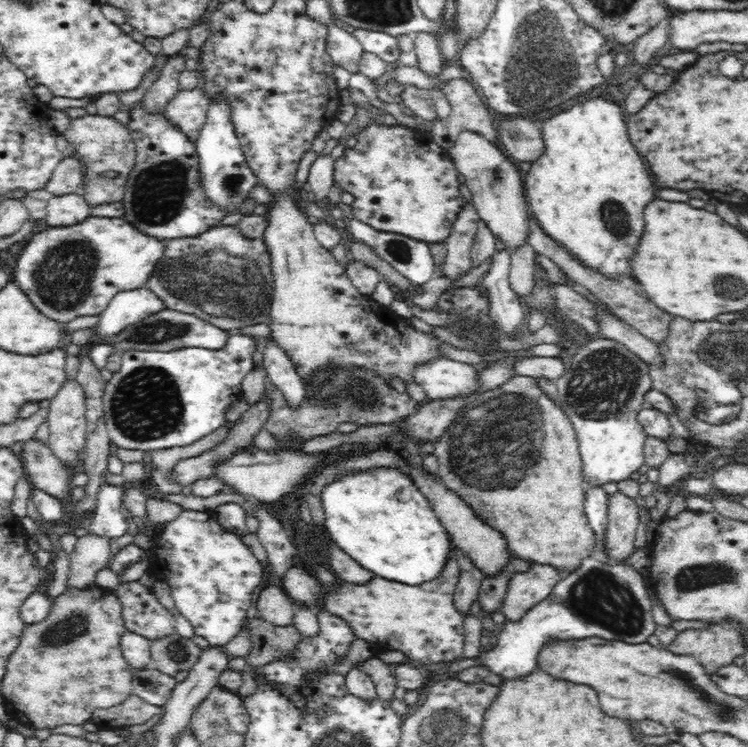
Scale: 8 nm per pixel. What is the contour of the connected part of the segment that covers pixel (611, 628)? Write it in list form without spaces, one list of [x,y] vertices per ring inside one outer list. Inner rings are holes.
[[[588,556],[582,560],[571,574],[563,576],[552,593],[516,622],[508,621],[503,626],[497,646],[482,656],[482,665],[490,668],[505,680],[526,677],[538,668],[537,660],[542,646],[551,641],[577,641],[582,639],[605,639],[627,644],[647,643],[657,632],[657,624],[652,615],[652,606],[647,593],[646,577],[642,576],[633,562],[618,565],[600,562]]]

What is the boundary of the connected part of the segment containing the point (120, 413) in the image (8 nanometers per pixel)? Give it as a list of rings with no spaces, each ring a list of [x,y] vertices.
[[[229,335],[224,347],[218,351],[210,351],[207,348],[181,348],[170,352],[154,352],[144,349],[128,349],[121,353],[122,366],[118,372],[113,373],[112,378],[106,383],[103,401],[103,411],[105,416],[105,425],[109,440],[114,440],[114,443],[119,448],[136,448],[136,450],[160,450],[160,448],[174,448],[174,446],[188,446],[198,438],[214,432],[219,429],[222,431],[227,424],[226,410],[230,408],[232,402],[236,402],[242,396],[241,382],[246,374],[252,370],[255,364],[256,340],[248,335]]]

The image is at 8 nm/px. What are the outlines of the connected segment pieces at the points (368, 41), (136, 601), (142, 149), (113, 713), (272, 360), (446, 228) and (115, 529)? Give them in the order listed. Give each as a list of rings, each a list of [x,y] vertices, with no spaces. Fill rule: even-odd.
[[[354,28],[350,32],[356,37],[356,40],[362,45],[366,52],[377,54],[387,63],[397,63],[400,58],[400,43],[398,37],[392,37],[385,32],[374,32],[370,30],[360,30]]]
[[[121,581],[116,588],[115,594],[122,604],[123,620],[129,632],[137,633],[150,642],[175,634],[177,618],[170,610],[166,610],[162,604],[158,603],[157,598],[150,589],[146,589],[138,581]]]
[[[142,100],[129,106],[128,115],[126,126],[133,136],[136,160],[122,200],[124,218],[143,233],[162,240],[201,235],[222,220],[222,212],[214,204],[206,204],[198,192],[195,142],[174,127],[163,112],[149,112]]]
[[[134,694],[124,700],[122,706],[95,710],[90,722],[96,724],[99,729],[107,728],[115,730],[132,724],[140,724],[147,718],[158,716],[163,712],[163,707],[151,705]]]
[[[269,340],[261,358],[264,358],[269,379],[282,393],[288,407],[298,408],[298,405],[302,404],[303,397],[306,396],[306,385],[284,349],[276,341]]]
[[[371,125],[357,135],[356,146],[345,150],[341,159],[334,164],[334,179],[340,189],[354,195],[354,216],[375,226],[376,230],[403,234],[426,244],[440,244],[450,236],[464,201],[458,191],[457,177],[460,176],[455,163],[431,138],[431,134],[399,126]]]
[[[102,483],[94,497],[95,509],[91,525],[88,528],[75,528],[74,535],[80,537],[96,533],[110,539],[126,534],[126,518],[121,505],[124,486]]]

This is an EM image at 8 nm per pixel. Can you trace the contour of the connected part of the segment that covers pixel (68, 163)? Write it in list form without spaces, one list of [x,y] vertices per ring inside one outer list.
[[[74,155],[66,157],[53,170],[53,175],[50,176],[45,190],[50,192],[53,197],[79,193],[83,184],[82,174],[80,173],[83,165]]]

